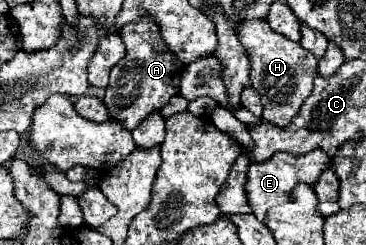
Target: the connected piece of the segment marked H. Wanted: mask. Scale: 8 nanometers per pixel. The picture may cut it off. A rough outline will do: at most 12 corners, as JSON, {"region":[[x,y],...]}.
{"region":[[265,20],[233,28],[265,122],[287,126],[317,76],[315,56]]}

